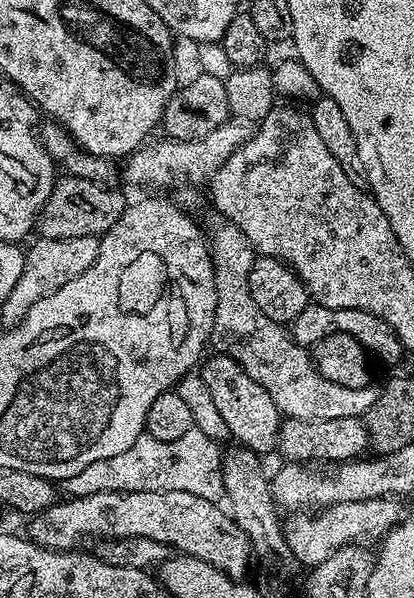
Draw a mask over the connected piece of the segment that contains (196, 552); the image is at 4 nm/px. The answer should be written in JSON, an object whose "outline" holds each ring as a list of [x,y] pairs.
{"outline":[[[106,491],[92,495],[76,495],[64,501],[56,501],[49,509],[39,515],[30,516],[31,523],[25,530],[26,538],[50,551],[74,551],[82,539],[99,539],[110,541],[123,538],[148,538],[149,541],[164,543],[167,548],[176,552],[192,555],[225,573],[230,579],[242,580],[243,575],[253,563],[251,543],[245,533],[221,510],[218,502],[211,502],[196,494],[187,492],[139,492],[139,491]]]}

